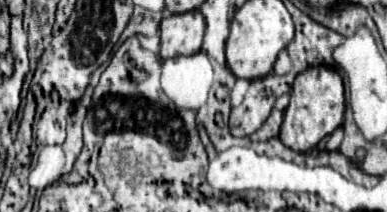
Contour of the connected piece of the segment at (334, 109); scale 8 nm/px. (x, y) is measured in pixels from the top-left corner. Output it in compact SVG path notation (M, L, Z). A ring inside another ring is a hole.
M311 66L295 78L291 90L291 102L283 112L283 124L279 138L281 142L295 152L313 150L327 134L337 130L343 124L345 114L345 96L343 96L343 80L341 76L327 66Z

